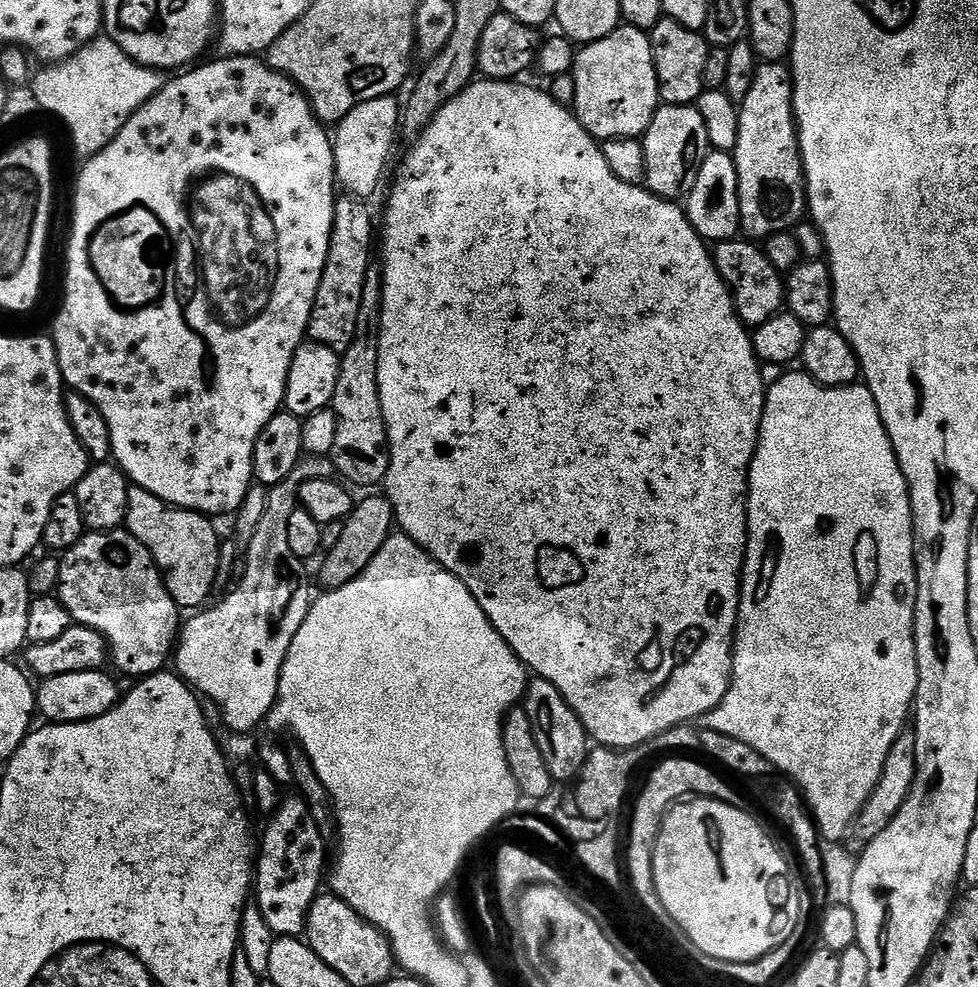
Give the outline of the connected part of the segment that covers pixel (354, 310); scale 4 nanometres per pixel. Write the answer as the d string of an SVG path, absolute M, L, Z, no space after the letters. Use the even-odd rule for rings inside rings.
M337 199L334 210L334 226L330 234L330 250L326 258L326 266L322 274L322 282L318 286L318 294L312 303L312 313L308 323L307 339L313 344L321 344L330 350L343 354L354 342L358 326L358 310L362 306L362 290L366 286L366 274L372 260L372 212L363 199Z

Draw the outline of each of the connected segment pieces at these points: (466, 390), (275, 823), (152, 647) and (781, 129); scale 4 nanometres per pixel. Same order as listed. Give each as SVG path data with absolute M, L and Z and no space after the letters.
M480 78L480 79L477 79L477 80L476 80L476 81L475 81L475 82L473 82L473 83L471 83L471 84L469 84L469 86L468 86L468 88L467 88L467 89L466 89L466 90L462 90L462 94L458 94L458 95L457 95L457 96L456 96L456 97L455 97L455 98L454 98L454 99L453 99L453 100L451 100L451 101L450 101L450 102L446 102L446 106L442 106L442 110L438 110L438 114L437 114L437 115L436 115L436 117L435 117L435 118L433 118L433 120L431 120L431 121L430 121L430 122L429 122L429 123L428 123L428 125L426 125L426 127L424 127L424 130L423 130L423 132L421 132L421 133L420 133L420 135L419 135L419 136L417 136L417 137L415 137L415 140L414 140L414 143L413 143L413 144L416 144L416 145L414 145L414 146L413 146L413 148L412 148L412 149L410 149L410 150L409 150L409 152L408 152L408 153L406 153L406 154L405 154L405 156L404 156L404 161L402 161L402 162L401 162L401 164L400 164L400 169L398 169L398 170L397 170L397 172L396 172L396 181L394 181L394 182L393 182L393 184L392 184L392 193L390 193L390 194L389 194L389 196L388 196L388 205L386 205L386 206L385 206L385 208L384 208L384 264L383 264L383 263L382 263L382 271L383 271L383 274L384 274L384 289L383 289L383 290L382 290L382 306L381 306L381 307L380 307L380 341L379 341L379 342L378 342L378 394L379 394L379 395L380 395L380 405L381 405L381 406L382 406L382 418L383 418L383 419L384 419L384 425L385 425L385 426L386 426L386 430L387 430L387 431L388 431L388 474L387 474L387 476L385 476L385 478L384 478L384 483L383 483L383 485L382 485L382 488L383 488L383 491L384 491L384 492L385 492L385 493L386 493L386 495L387 495L387 497L388 497L388 501L389 501L389 502L390 502L390 503L392 503L392 514L393 514L393 517L394 517L394 520L395 520L395 523L396 523L396 524L397 524L397 525L398 525L398 528L399 528L399 531L400 531L400 532L401 532L401 533L403 533L403 535L406 535L406 536L409 536L409 538L411 538L411 539L412 539L412 540L413 540L413 542L415 542L415 543L416 543L416 545L417 545L417 546L419 546L419 547L420 547L420 548L421 548L421 549L422 549L422 550L426 550L426 551L427 551L427 552L428 552L428 553L430 553L430 555L432 555L432 558L433 558L433 559L434 559L434 560L436 560L436 561L437 561L437 562L438 562L438 563L440 563L440 564L441 564L441 565L442 565L442 567L444 567L444 568L445 568L445 569L446 569L446 570L450 570L450 571L451 571L451 572L452 572L452 573L453 573L453 574L454 574L454 575L455 575L455 576L457 576L457 577L458 577L458 578L459 578L459 579L460 579L460 581L462 581L462 583L464 583L464 585L465 585L465 586L467 586L467 587L468 587L468 589L469 589L469 590L470 590L470 594L474 594L474 598L475 598L475 599L476 599L476 601L477 601L477 602L478 602L478 606L482 606L482 610L483 610L483 611L484 611L484 613L485 613L485 614L486 614L486 618L487 618L487 619L488 619L488 620L489 620L489 621L490 621L490 622L491 622L491 624L492 624L492 625L493 625L493 626L494 626L494 630L498 630L498 634L502 634L502 638L503 638L503 639L504 639L504 640L505 640L505 642L506 642L506 643L508 643L508 645L510 645L510 647L511 647L511 648L512 648L512 649L513 649L513 650L514 650L514 654L515 654L515 655L516 655L516 656L517 656L517 657L518 657L518 659L520 659L520 660L521 660L521 662L523 662L523 664L524 664L524 666L525 666L525 668L527 668L527 669L528 669L528 671L529 671L529 673L532 673L532 674L535 674L535 675L536 675L536 676L537 676L537 677L539 677L539 679L541 679L541 680L545 680L545 681L546 681L546 682L550 682L550 683L551 683L551 684L552 684L552 685L554 685L554 686L555 686L555 687L556 687L556 688L557 688L557 689L558 689L558 691L559 691L559 692L560 692L560 693L561 693L561 694L562 694L562 698L566 698L566 702L567 702L567 703L568 703L568 705L570 705L570 707L572 707L572 709L573 709L573 710L574 710L574 714L578 714L578 718L579 718L579 719L580 719L580 720L581 720L581 721L582 721L582 723L583 723L583 724L584 724L584 729L585 729L585 730L587 730L587 731L588 731L588 734L589 734L589 737L591 737L591 739L592 739L592 740L593 740L593 741L595 741L595 743L596 743L596 744L597 744L597 745L600 745L600 746L603 746L603 747L605 747L605 748L618 748L618 749L622 749L622 748L637 748L637 747L638 747L638 745L639 745L639 744L647 744L647 743L648 743L648 741L650 741L650 740L653 740L653 739L654 739L654 737L655 737L655 736L660 736L660 735L661 735L661 734L662 734L662 733L663 733L663 732L669 732L669 730L671 730L671 729L672 729L672 728L679 728L679 727L681 727L681 726L688 726L688 725L691 725L691 724L692 724L692 723L693 723L693 722L696 722L696 721L692 721L692 720L696 720L696 719L698 719L698 718L699 718L699 716L700 716L700 719L701 719L701 718L704 718L704 717L707 717L707 715L708 715L708 713L709 713L709 712L712 712L712 711L714 711L714 710L715 710L715 708L717 708L717 707L718 707L718 706L719 706L719 704L720 704L720 703L721 703L721 702L722 702L722 698L724 698L724 697L725 697L725 696L726 696L726 690L727 690L727 689L728 689L728 687L730 687L730 685L731 685L731 684L732 684L732 641L733 641L733 639L734 639L734 637L735 637L735 635L736 635L736 619L737 619L737 618L738 618L738 606L739 606L739 605L740 605L740 577L741 577L741 576L743 576L743 575L744 575L744 555L745 555L745 554L746 554L746 546L747 546L747 545L748 545L748 471L749 471L749 470L750 470L750 466L751 466L751 465L752 465L752 459L753 459L753 458L754 458L754 454L755 454L755 453L756 453L756 443L757 443L757 442L758 442L758 438L759 438L759 437L760 437L760 427L761 427L761 426L762 426L762 414L763 414L763 413L764 413L764 394L765 394L765 391L766 391L766 379L765 379L765 380L764 380L764 376L763 376L763 374L762 374L762 373L760 373L760 368L761 368L761 369L762 369L762 364L761 364L761 361L759 361L759 360L757 360L757 358L756 358L756 351L755 351L755 350L754 350L754 346L753 346L753 345L752 345L752 338L751 338L751 335L750 335L750 332L749 332L749 329L748 329L748 328L747 328L747 327L746 327L746 325L745 325L745 324L744 324L744 323L743 323L743 321L741 321L741 320L740 320L740 318L739 318L739 314L738 314L738 313L737 313L737 312L736 312L736 304L735 304L735 302L734 302L734 300L733 300L733 295L732 295L732 291L731 291L731 289L729 289L729 288L728 288L728 284L727 284L727 282L725 282L725 281L724 281L724 280L723 280L723 278L722 278L722 277L721 277L721 276L720 276L720 272L719 272L719 270L717 270L717 269L716 269L716 266L715 266L715 262L714 262L714 260L713 260L713 253L712 253L712 252L711 252L711 251L710 251L710 248L709 248L709 245L708 245L708 244L707 244L707 243L705 243L705 241L703 241L703 240L701 240L701 239L700 239L700 236L699 236L699 234L697 234L697 232L696 232L696 231L695 231L695 230L694 230L694 226L693 226L693 225L692 225L692 223L690 223L690 221L688 221L688 214L687 214L687 211L685 211L685 209L684 209L684 208L683 208L683 207L681 207L681 205L680 205L680 204L679 204L679 203L676 203L676 202L673 202L673 201L670 201L670 200L663 200L663 198L661 198L661 196L656 196L656 195L654 195L654 193L653 193L653 192L649 192L649 191L648 191L648 189L647 189L647 187L644 187L644 186L641 186L641 185L638 185L638 184L627 184L627 183L626 183L626 182L622 182L622 181L621 181L621 180L619 180L619 179L618 179L618 178L614 178L614 174L613 174L613 173L612 173L612 171L611 171L611 170L610 170L610 165L608 165L608 163L606 163L606 158L605 158L605 157L604 157L604 149L603 149L603 147L601 147L601 145L600 145L600 144L599 144L599 143L598 143L598 141L597 141L597 139L596 139L596 137L595 137L595 136L591 136L591 134L589 134L589 133L588 133L588 131L586 131L586 130L585 130L585 129L584 129L584 127L583 127L583 126L582 126L582 122L581 122L581 121L580 121L580 120L579 120L579 119L578 119L578 117L577 117L577 116L576 116L576 114L575 114L575 111L573 111L573 109L572 109L572 108L564 108L564 107L563 107L563 106L561 106L561 104L559 104L559 102L557 102L557 101L556 101L556 99L554 99L554 98L553 98L553 97L552 97L552 96L551 96L551 94L549 94L549 93L548 93L548 92L547 92L547 91L545 91L545 89L544 89L544 92L543 92L543 90L542 90L542 89L540 89L540 88L531 88L531 86L530 86L530 85L528 85L528 84L520 84L520 83L524 83L524 82L513 82L513 81L511 81L511 80L490 80L490 79L487 79L487 78Z
M299 794L285 795L276 811L271 813L264 841L258 844L258 859L254 864L254 903L260 908L266 925L276 938L282 936L303 937L310 906L316 901L320 888L320 875L324 872L324 844L326 838L318 830L310 814L308 804Z
M127 530L109 532L89 531L73 548L63 553L62 559L60 560L58 599L64 603L66 610L72 615L72 619L75 623L81 624L82 626L90 626L90 630L98 630L98 634L102 634L105 639L108 640L111 667L116 667L122 675L136 676L132 678L152 676L155 672L161 671L161 669L167 665L164 664L167 660L169 663L170 657L173 655L174 649L178 643L178 633L182 627L182 609L179 604L174 602L174 598L170 598L168 587L164 584L164 577L160 575L160 568L154 562L150 550L146 550L146 546L142 546L142 542L138 542L138 538L134 538Z
M761 63L753 74L749 93L738 107L740 125L734 159L738 170L740 226L745 237L763 242L779 232L793 231L805 219L808 206L789 65Z

